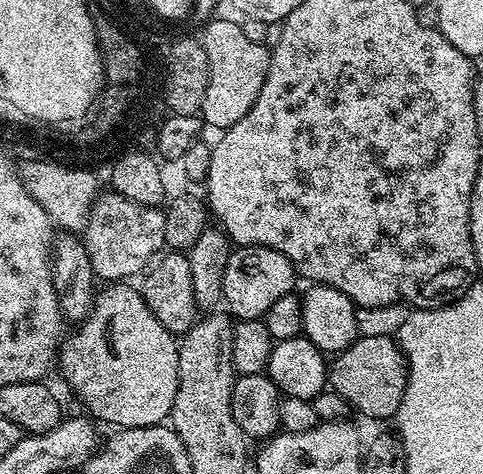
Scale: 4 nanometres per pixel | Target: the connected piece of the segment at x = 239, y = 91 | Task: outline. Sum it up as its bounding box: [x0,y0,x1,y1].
[201,18,271,132]

